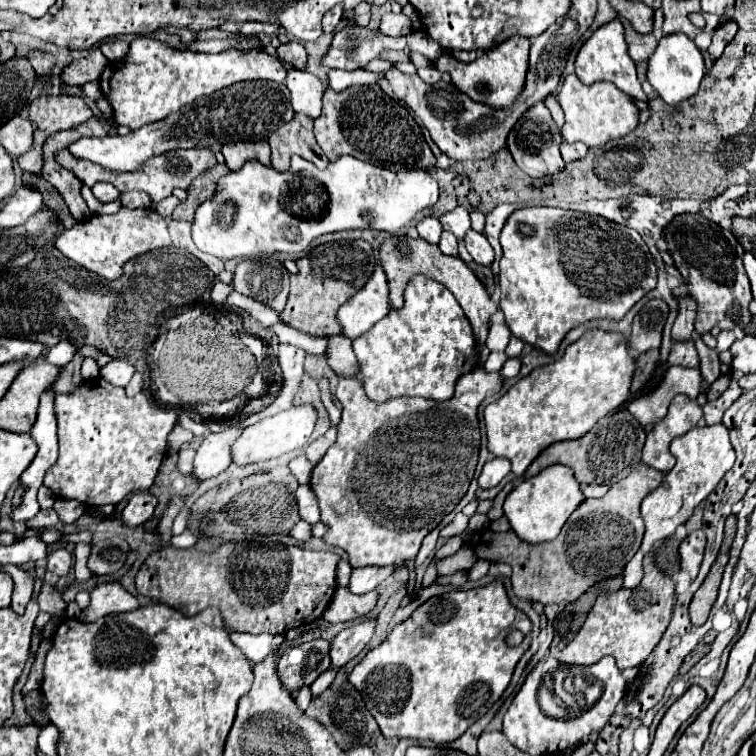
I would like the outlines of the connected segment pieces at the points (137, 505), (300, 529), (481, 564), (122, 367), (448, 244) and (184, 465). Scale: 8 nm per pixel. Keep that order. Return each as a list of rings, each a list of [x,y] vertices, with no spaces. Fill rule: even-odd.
[[[136,493],[128,501],[128,505],[124,507],[120,519],[126,525],[142,525],[152,517],[156,505],[158,505],[158,499],[152,497],[150,493]]]
[[[300,520],[291,529],[290,535],[295,537],[298,542],[305,543],[312,538],[311,525]]]
[[[478,560],[473,567],[469,570],[469,580],[470,581],[478,581],[480,579],[480,575],[484,577],[488,573],[490,567],[490,562],[486,560]],[[474,575],[478,575],[478,577],[474,577]]]
[[[112,359],[110,363],[106,363],[102,369],[100,369],[100,375],[112,383],[112,385],[118,385],[118,387],[126,387],[132,379],[132,375],[136,373],[136,367],[128,361],[120,361],[120,359]]]
[[[444,231],[444,233],[442,233],[442,239],[440,239],[438,247],[440,247],[442,253],[446,253],[446,255],[458,255],[458,239],[456,239],[450,231]]]
[[[192,447],[182,449],[178,453],[178,469],[180,469],[180,473],[184,473],[184,475],[192,473],[192,469],[194,469],[194,455],[196,455],[196,449],[192,449]]]

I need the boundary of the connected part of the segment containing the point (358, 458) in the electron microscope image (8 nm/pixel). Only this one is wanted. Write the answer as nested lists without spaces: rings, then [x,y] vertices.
[[[342,337],[330,341],[328,365],[340,381],[336,397],[342,403],[342,421],[336,443],[314,467],[310,479],[310,487],[320,505],[320,521],[328,525],[322,539],[328,545],[342,547],[348,553],[348,563],[398,565],[404,559],[414,559],[422,539],[458,505],[474,477],[480,447],[478,405],[500,391],[500,375],[484,373],[482,369],[466,373],[466,377],[458,381],[452,401],[446,403],[426,401],[422,397],[398,397],[386,405],[376,405],[362,393],[362,385],[352,379],[358,363],[350,341],[342,341]]]

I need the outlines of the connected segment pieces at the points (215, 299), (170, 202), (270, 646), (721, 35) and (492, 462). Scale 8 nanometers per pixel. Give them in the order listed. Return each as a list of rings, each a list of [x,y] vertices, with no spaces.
[[[218,280],[216,282],[211,292],[211,300],[215,305],[223,305],[228,295],[233,291],[233,286]]]
[[[170,195],[170,197],[162,199],[160,203],[154,203],[154,209],[156,209],[164,219],[170,219],[170,217],[172,217],[172,211],[176,209],[176,205],[178,205],[178,199]]]
[[[232,633],[230,635],[232,643],[246,655],[246,659],[256,665],[262,663],[270,653],[274,653],[280,643],[284,643],[284,635],[272,637],[268,633],[258,633],[258,635],[240,635],[240,633]]]
[[[734,19],[724,21],[724,23],[714,31],[712,43],[710,43],[710,47],[708,47],[708,53],[710,53],[712,57],[718,59],[718,57],[722,55],[724,47],[734,39],[736,33],[738,33],[738,23],[734,23]]]
[[[488,459],[482,467],[480,477],[478,477],[478,485],[480,485],[480,489],[492,489],[508,473],[510,473],[510,461],[506,461],[506,459]]]

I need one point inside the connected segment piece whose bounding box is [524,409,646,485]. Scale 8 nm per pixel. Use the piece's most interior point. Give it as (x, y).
(608, 452)

